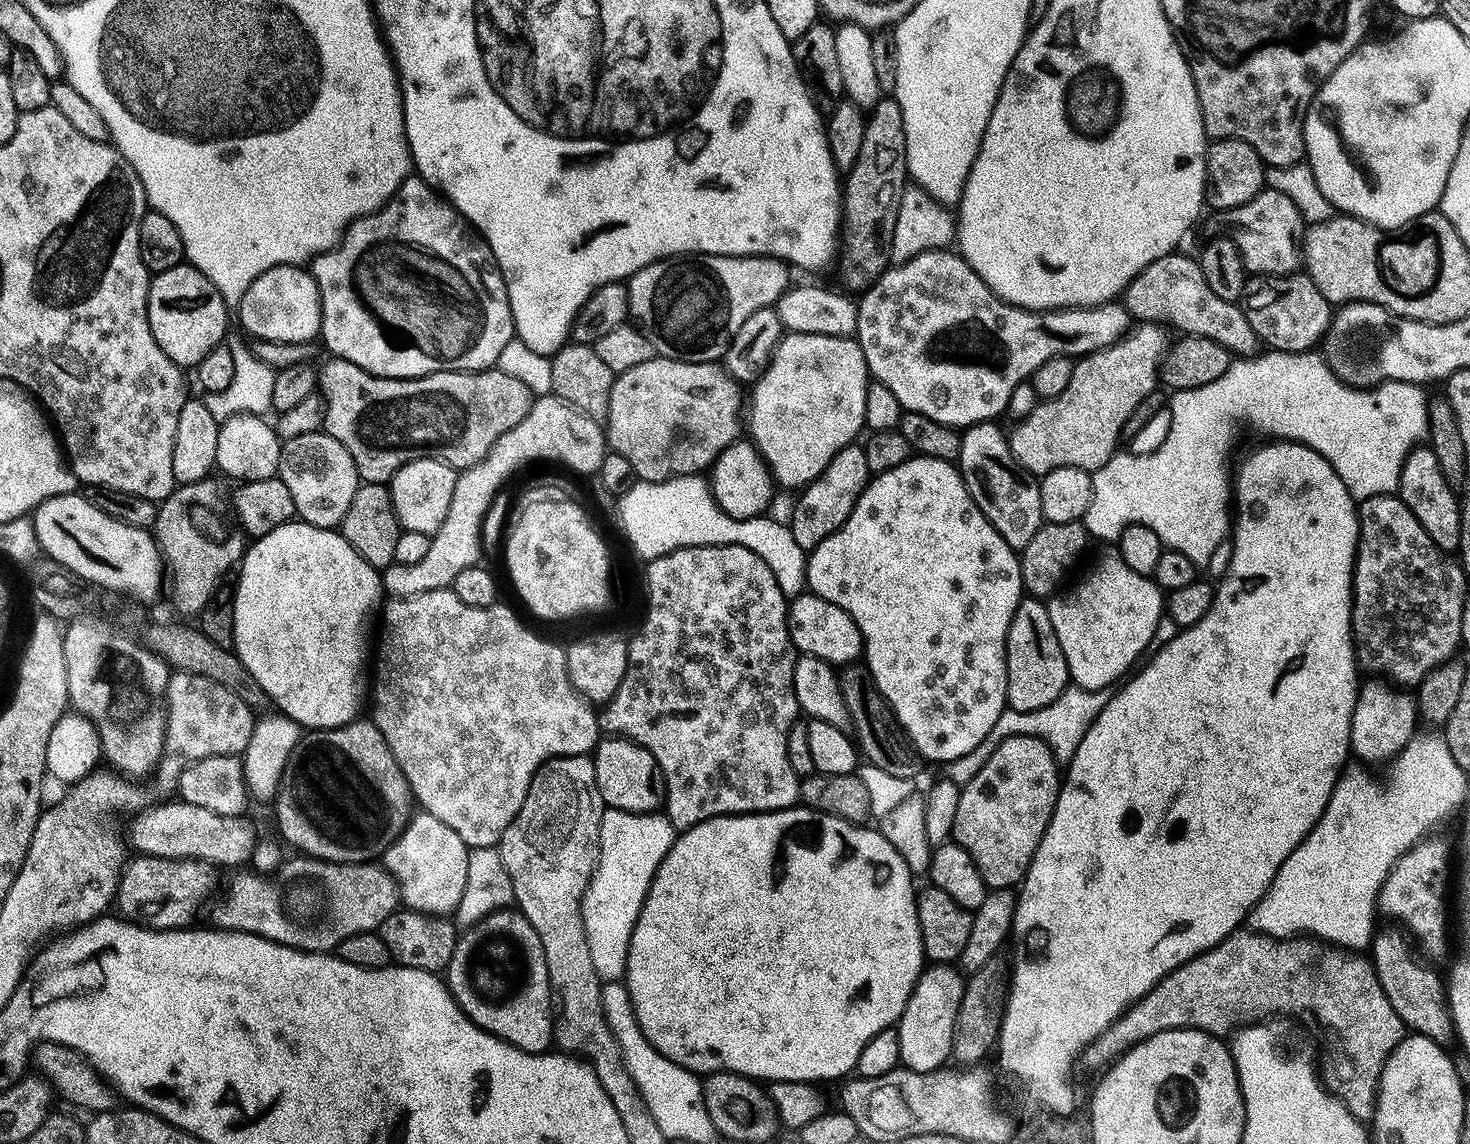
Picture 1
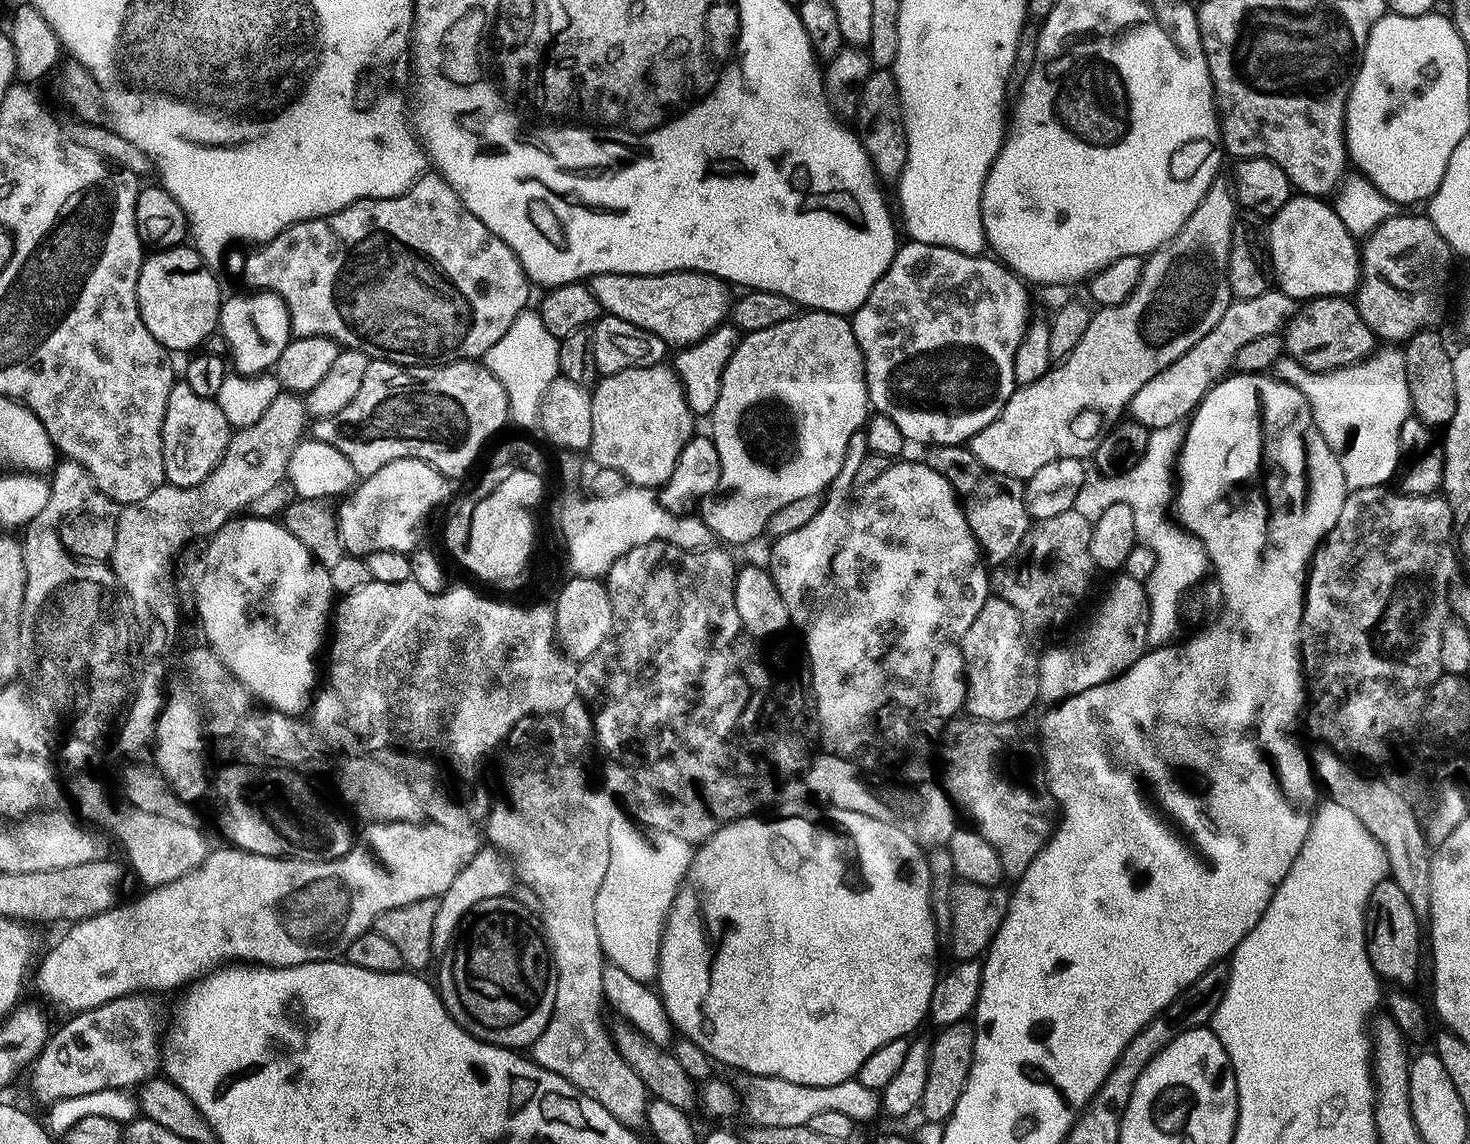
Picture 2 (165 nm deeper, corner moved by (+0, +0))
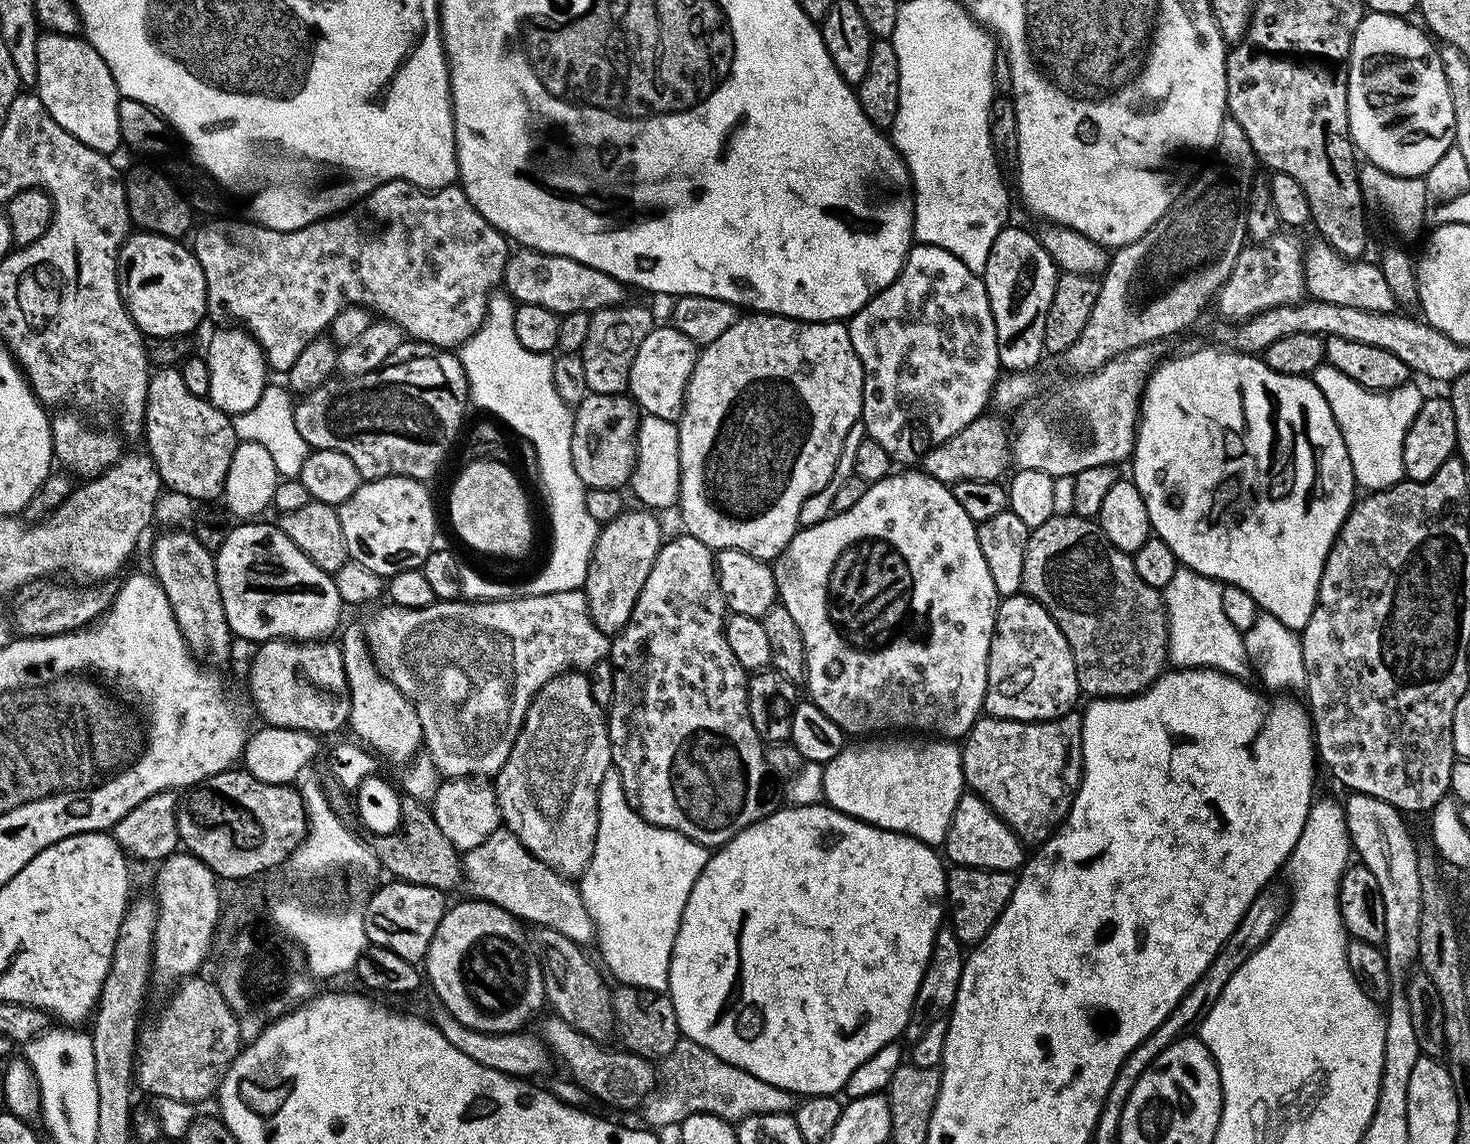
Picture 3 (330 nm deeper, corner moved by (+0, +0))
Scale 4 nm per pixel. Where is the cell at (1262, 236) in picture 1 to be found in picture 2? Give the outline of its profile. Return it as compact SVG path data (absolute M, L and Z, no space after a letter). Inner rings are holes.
M1293 194L1267 224L1266 260L1279 291L1297 302L1316 300L1319 296L1348 298L1355 293L1361 273L1358 244L1327 199Z

